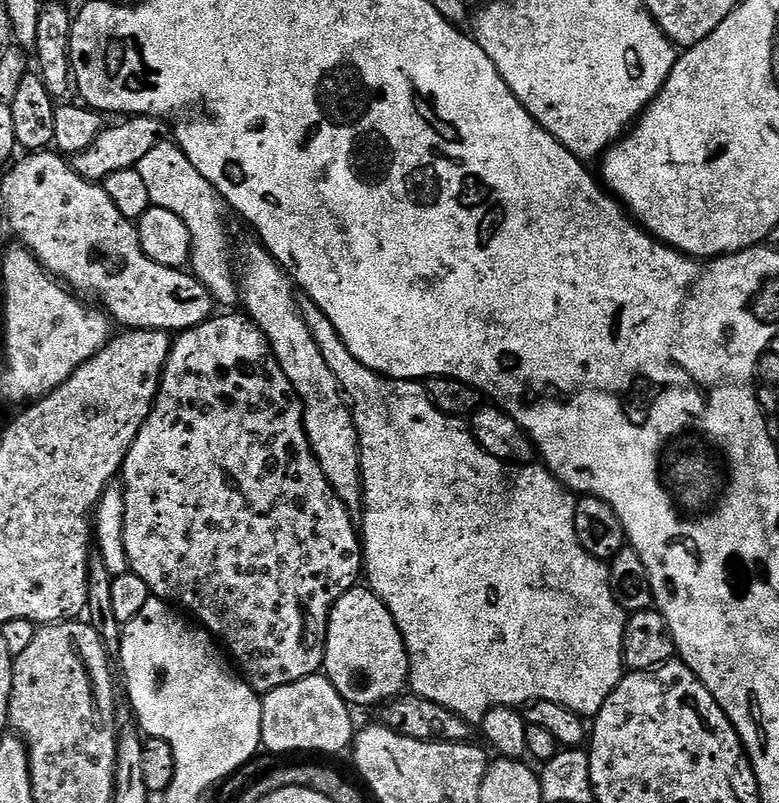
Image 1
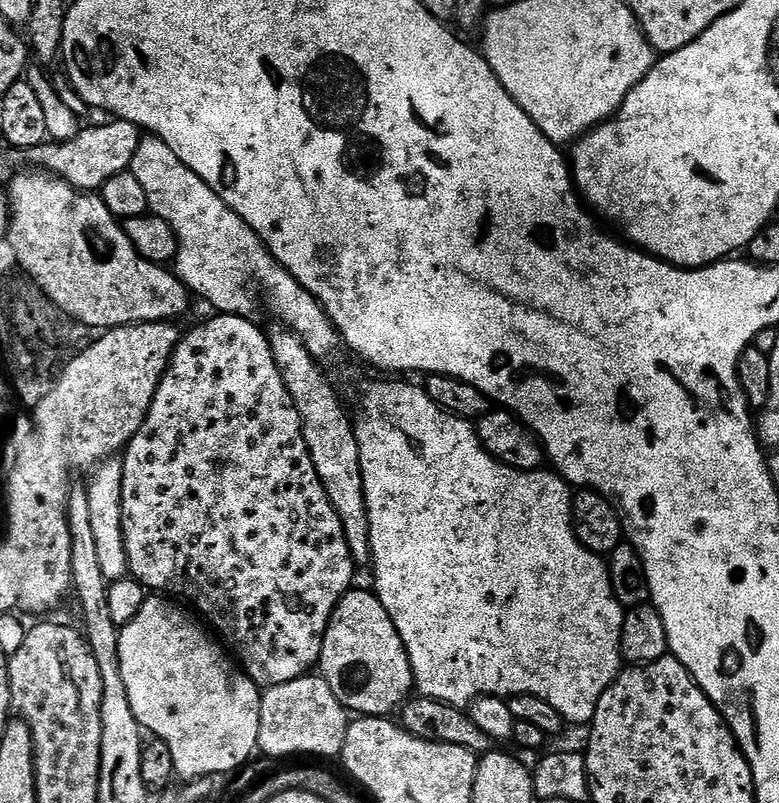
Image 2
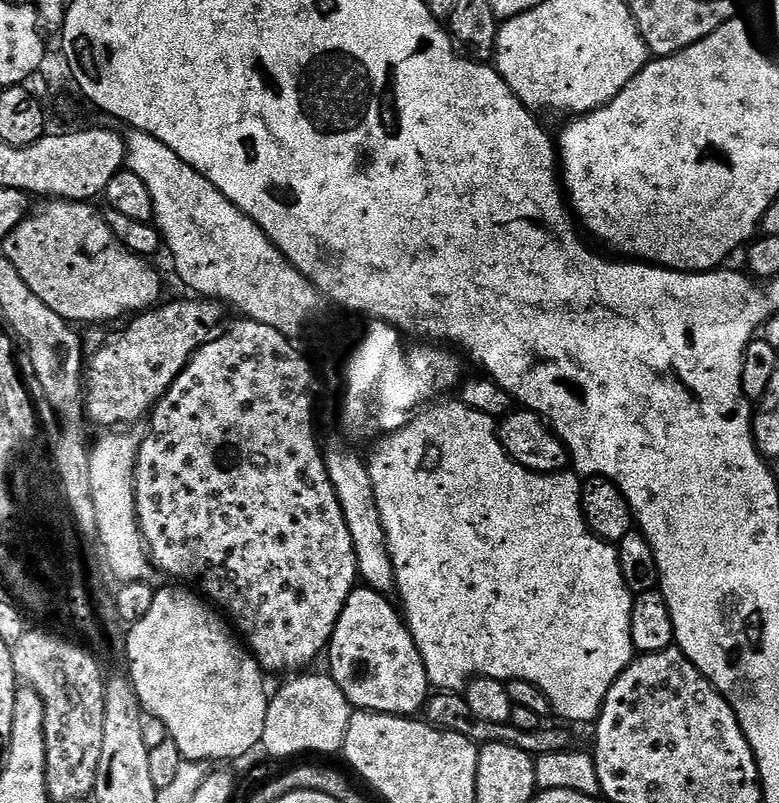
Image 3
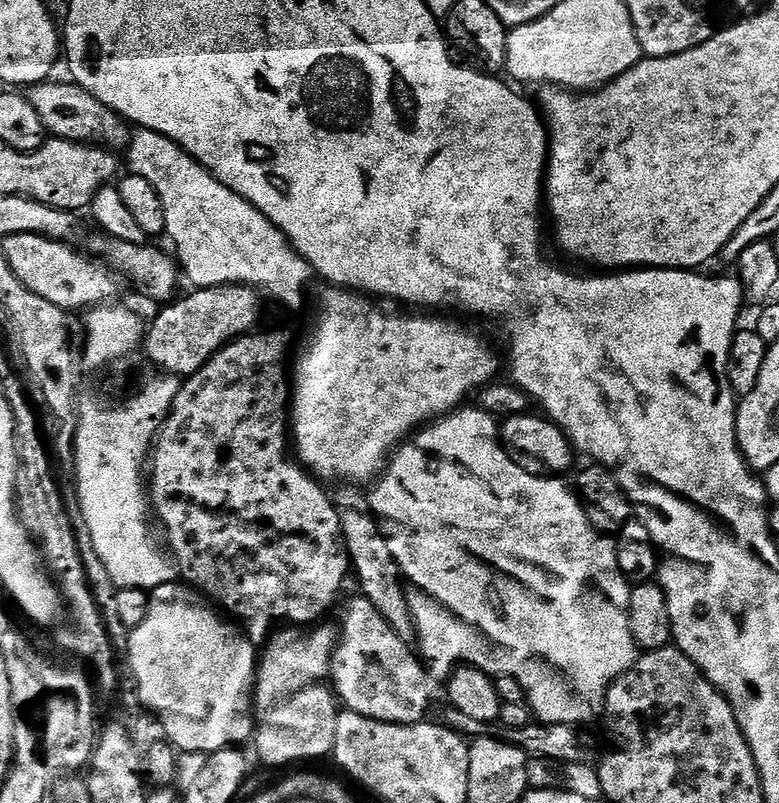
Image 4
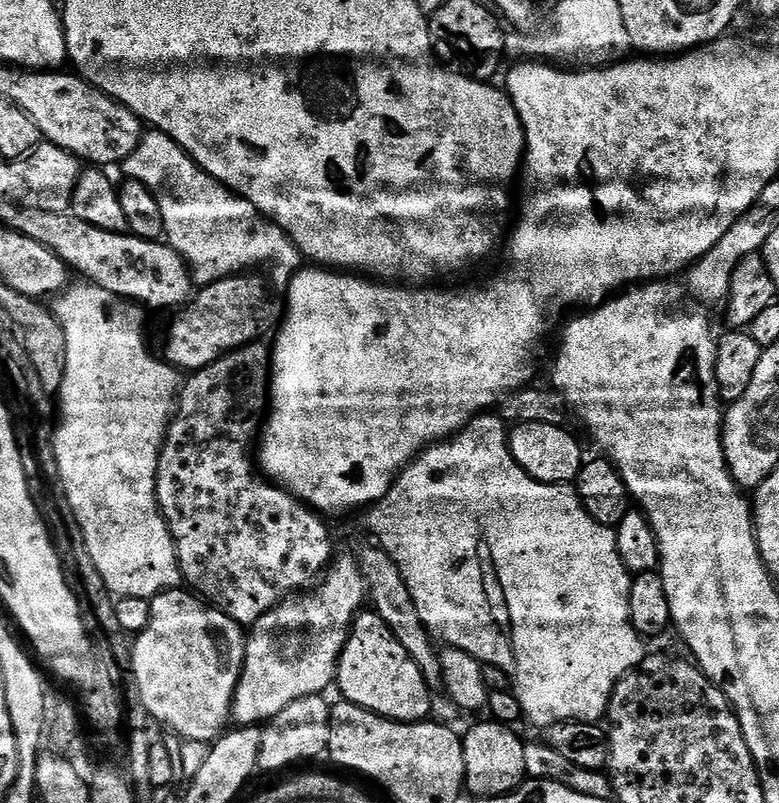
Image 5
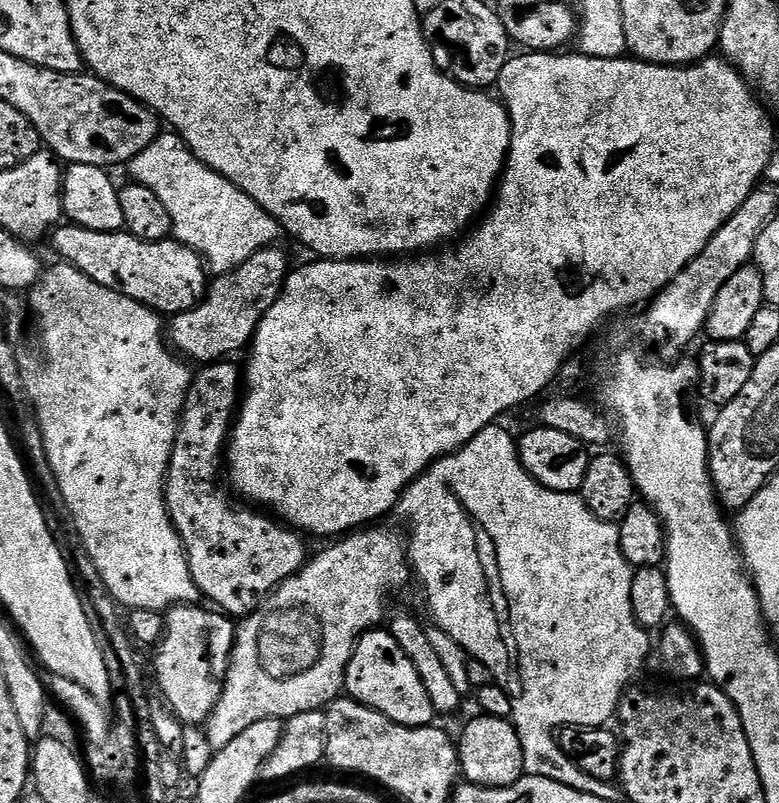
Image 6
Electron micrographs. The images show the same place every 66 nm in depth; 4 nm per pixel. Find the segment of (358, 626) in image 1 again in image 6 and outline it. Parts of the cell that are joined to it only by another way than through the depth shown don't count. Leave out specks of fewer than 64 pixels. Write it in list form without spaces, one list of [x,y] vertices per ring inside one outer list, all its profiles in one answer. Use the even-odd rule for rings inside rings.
[[[369,630],[357,640],[344,675],[344,688],[351,699],[407,728],[427,728],[438,716],[418,670],[414,670],[414,662],[406,658],[406,650],[386,630]]]

